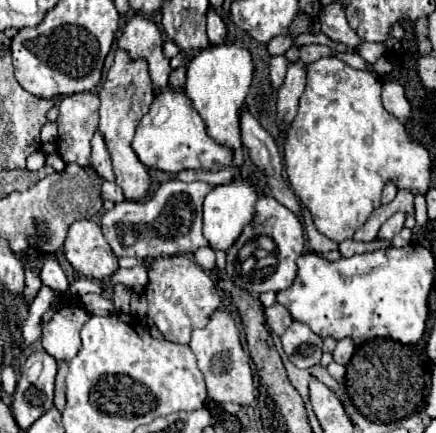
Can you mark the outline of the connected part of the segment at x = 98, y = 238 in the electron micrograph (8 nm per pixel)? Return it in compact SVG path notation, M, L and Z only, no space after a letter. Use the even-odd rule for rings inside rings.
M92 220L72 222L64 242L66 260L80 274L102 280L112 276L118 270L118 260L108 246L100 226Z

